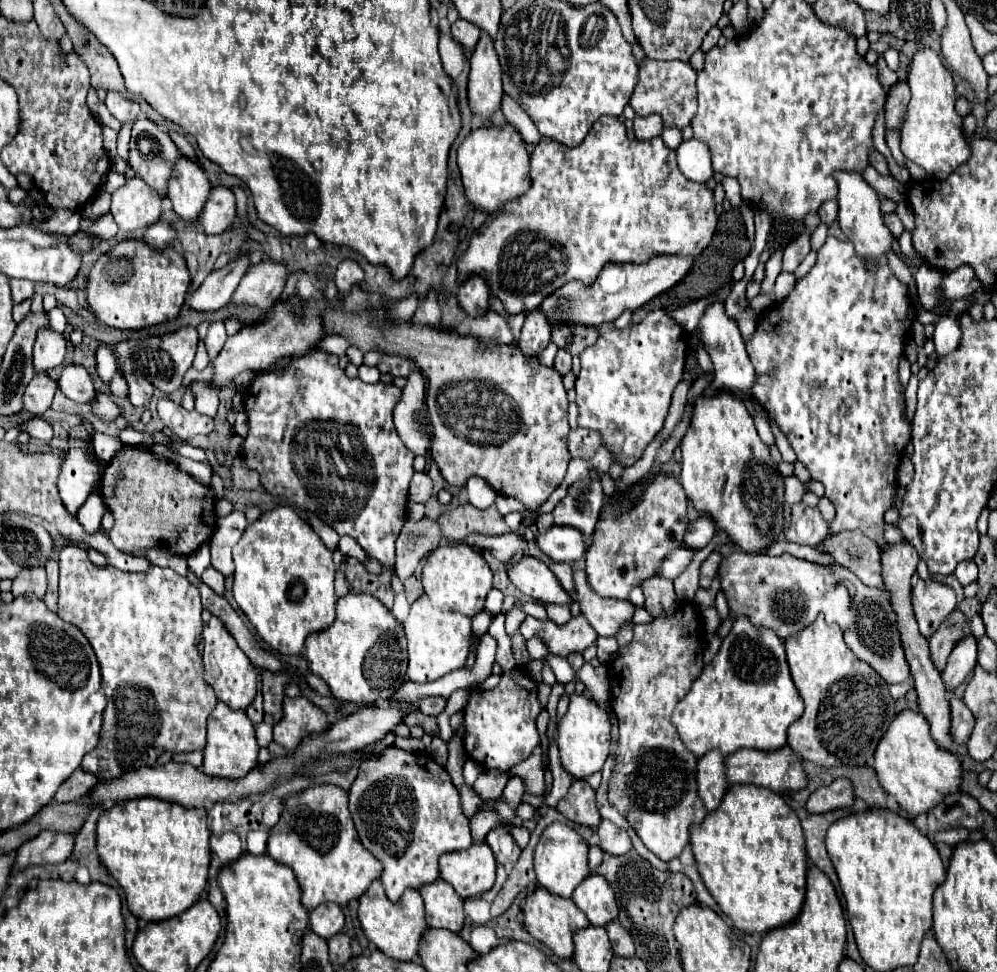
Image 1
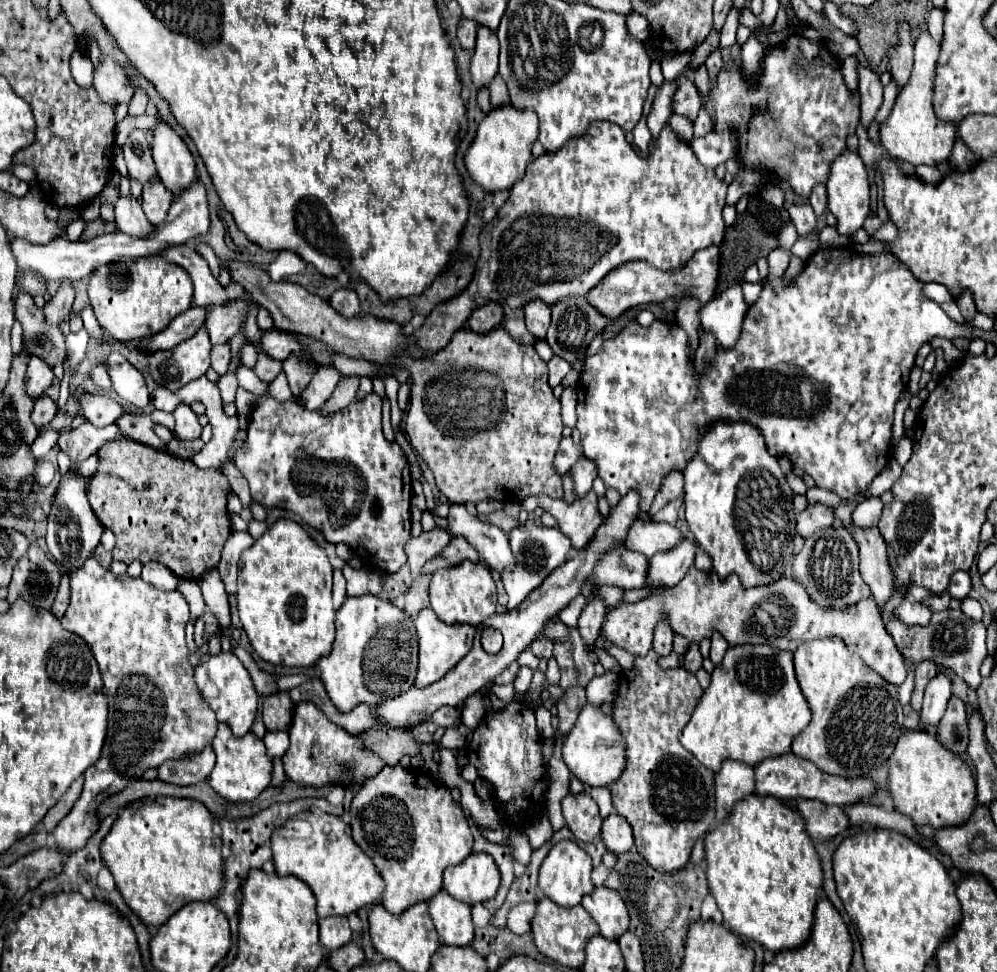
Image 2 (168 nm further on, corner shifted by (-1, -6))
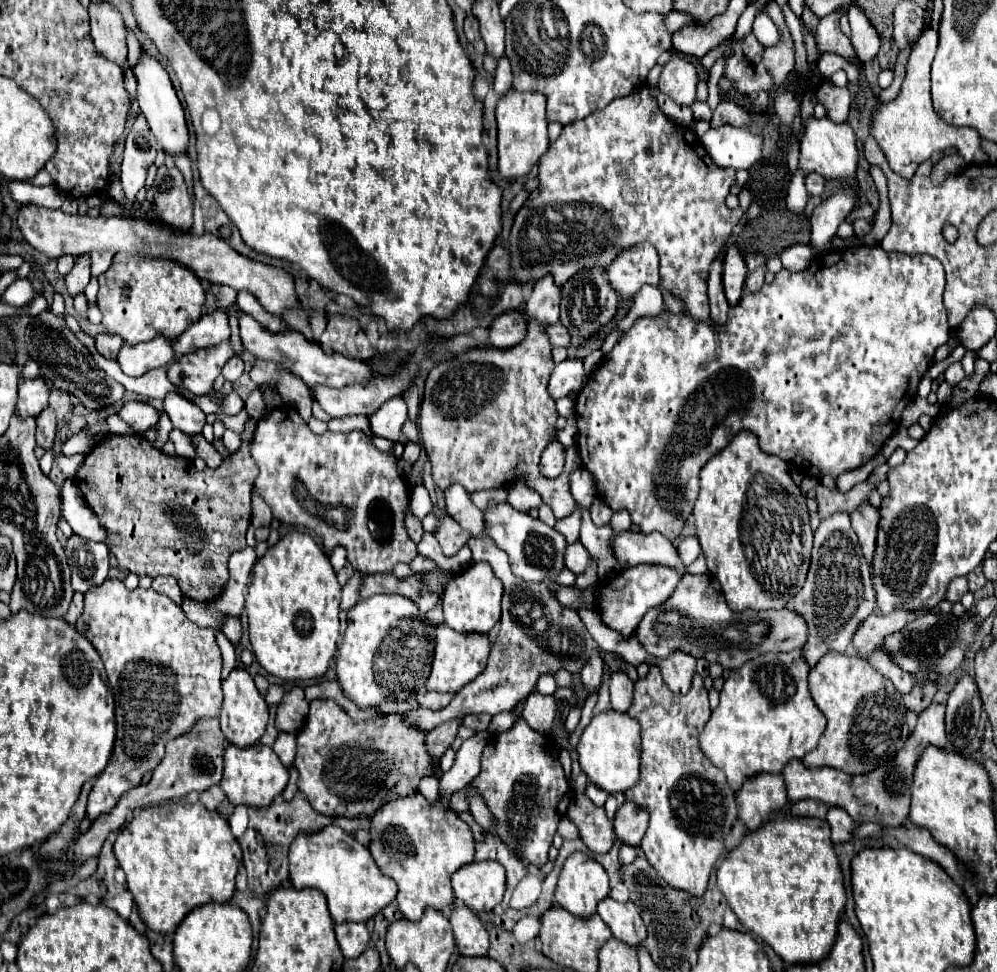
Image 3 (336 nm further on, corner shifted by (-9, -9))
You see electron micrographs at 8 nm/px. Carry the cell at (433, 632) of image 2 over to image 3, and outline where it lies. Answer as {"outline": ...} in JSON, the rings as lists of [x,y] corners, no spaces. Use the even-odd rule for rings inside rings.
{"outline":[[[440,623],[436,627],[434,637],[434,657],[432,657],[432,673],[426,681],[428,691],[438,693],[458,693],[466,683],[474,681],[484,669],[490,653],[490,641],[488,633],[456,633],[446,623]]]}

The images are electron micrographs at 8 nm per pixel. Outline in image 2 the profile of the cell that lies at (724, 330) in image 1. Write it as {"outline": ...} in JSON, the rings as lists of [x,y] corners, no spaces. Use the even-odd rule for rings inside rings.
{"outline":[[[742,286],[726,288],[726,292],[718,294],[700,310],[702,330],[712,332],[722,348],[730,348],[740,338],[746,310],[748,304],[744,300]]]}

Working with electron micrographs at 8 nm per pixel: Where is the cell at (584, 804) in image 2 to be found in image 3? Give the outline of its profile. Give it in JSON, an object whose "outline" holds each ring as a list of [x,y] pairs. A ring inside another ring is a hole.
{"outline":[[[578,795],[568,807],[570,821],[578,827],[580,839],[594,853],[608,853],[614,841],[612,821],[606,817],[604,807],[590,803],[586,795]]]}

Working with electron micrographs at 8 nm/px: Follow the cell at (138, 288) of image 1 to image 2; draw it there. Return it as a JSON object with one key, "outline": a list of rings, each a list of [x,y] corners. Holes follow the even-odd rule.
{"outline":[[[148,256],[100,266],[90,276],[88,294],[98,324],[112,338],[134,342],[160,332],[178,314],[192,306],[192,280],[184,268],[164,260],[162,256]]]}

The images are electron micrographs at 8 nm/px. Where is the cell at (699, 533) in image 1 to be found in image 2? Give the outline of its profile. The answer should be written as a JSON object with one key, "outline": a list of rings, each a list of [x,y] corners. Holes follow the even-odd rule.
{"outline":[[[684,540],[674,550],[656,554],[650,558],[650,572],[648,572],[648,588],[674,588],[686,570],[692,566],[696,554],[696,544]]]}

